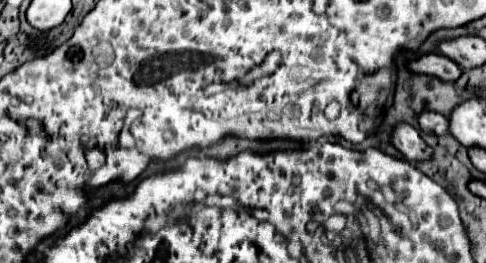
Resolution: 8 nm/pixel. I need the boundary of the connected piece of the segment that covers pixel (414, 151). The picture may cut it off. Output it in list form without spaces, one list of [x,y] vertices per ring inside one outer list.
[[[410,124],[396,126],[392,134],[392,142],[408,162],[426,162],[432,160],[434,156],[434,150],[420,138],[418,130],[412,128]]]

